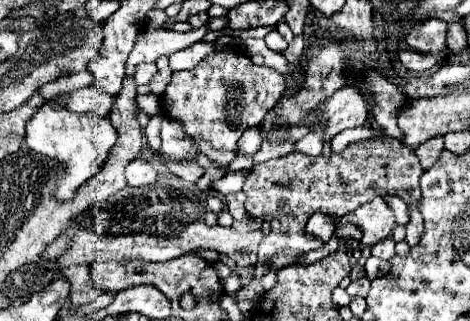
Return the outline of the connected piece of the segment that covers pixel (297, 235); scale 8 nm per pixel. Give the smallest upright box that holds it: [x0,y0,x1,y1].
[242,137,422,279]

